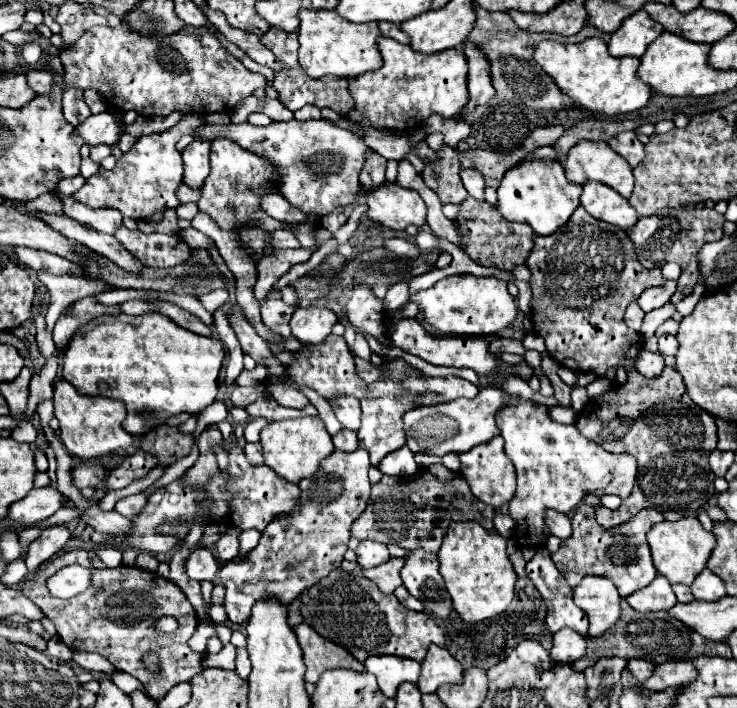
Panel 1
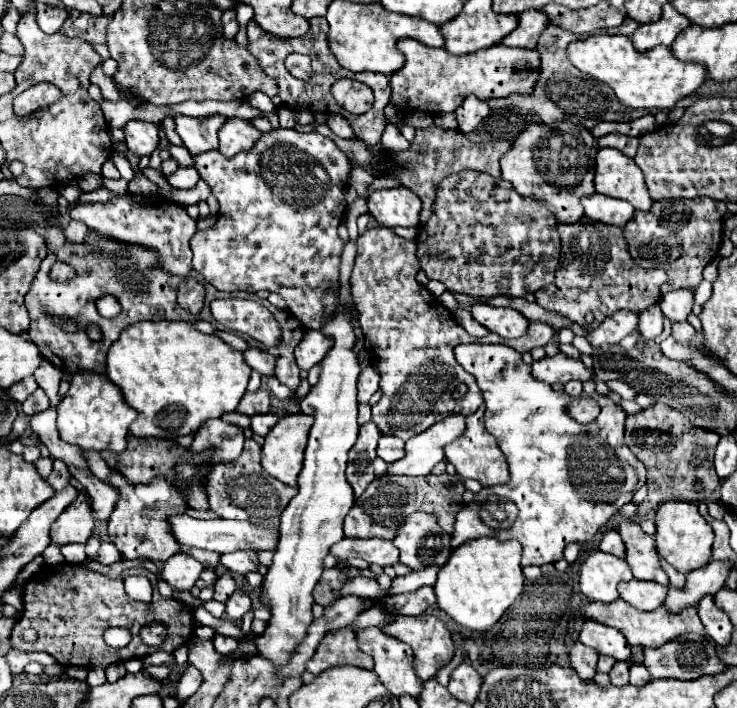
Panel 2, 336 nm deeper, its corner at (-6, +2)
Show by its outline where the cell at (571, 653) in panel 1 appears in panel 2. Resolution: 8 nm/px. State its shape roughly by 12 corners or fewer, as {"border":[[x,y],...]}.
{"border":[[572,644],[570,664],[580,678],[596,674],[596,650]]}

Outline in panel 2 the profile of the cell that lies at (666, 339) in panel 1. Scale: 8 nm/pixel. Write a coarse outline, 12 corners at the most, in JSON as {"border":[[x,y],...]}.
{"border":[[688,322],[676,326],[672,336],[676,342],[686,344],[696,330]]}

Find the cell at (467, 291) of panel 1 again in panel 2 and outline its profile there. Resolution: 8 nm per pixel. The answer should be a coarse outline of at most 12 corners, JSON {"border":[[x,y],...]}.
{"border":[[474,304],[472,316],[506,340],[530,324],[512,308]]}

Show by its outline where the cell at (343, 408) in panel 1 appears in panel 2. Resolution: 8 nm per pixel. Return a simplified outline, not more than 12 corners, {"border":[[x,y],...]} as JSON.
{"border":[[372,366],[358,378],[358,402],[368,404],[378,390],[378,374]]}

